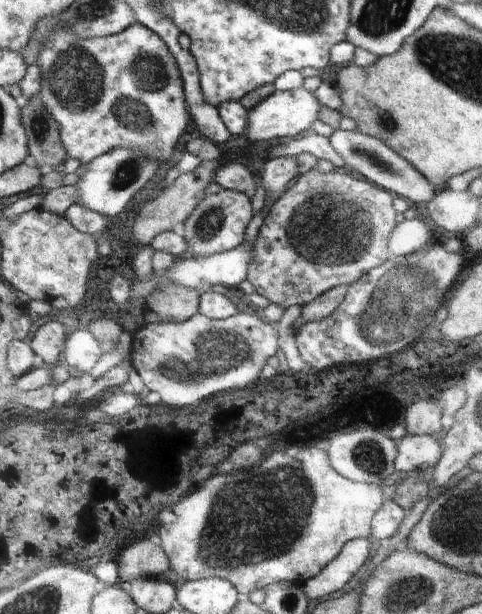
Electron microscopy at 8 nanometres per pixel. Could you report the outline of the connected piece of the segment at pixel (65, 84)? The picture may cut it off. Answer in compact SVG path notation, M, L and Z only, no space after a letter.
M138 21L111 37L83 39L53 29L43 40L43 48L35 64L41 70L40 100L58 123L68 158L79 160L82 166L119 146L132 147L159 162L168 159L188 124L187 100L184 100L183 80L180 80L175 55L155 31Z

